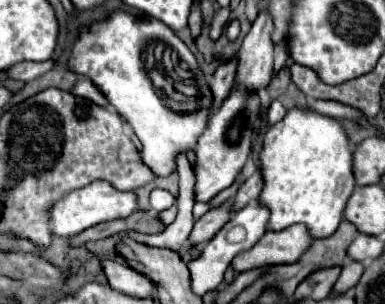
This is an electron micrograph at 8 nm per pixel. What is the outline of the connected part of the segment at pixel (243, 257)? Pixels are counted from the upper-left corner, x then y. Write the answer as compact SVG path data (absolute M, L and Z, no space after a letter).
M294 224L280 232L268 230L254 248L238 254L232 260L232 266L236 272L244 272L264 264L290 264L298 260L312 242L314 238L308 228L304 228L304 224Z

